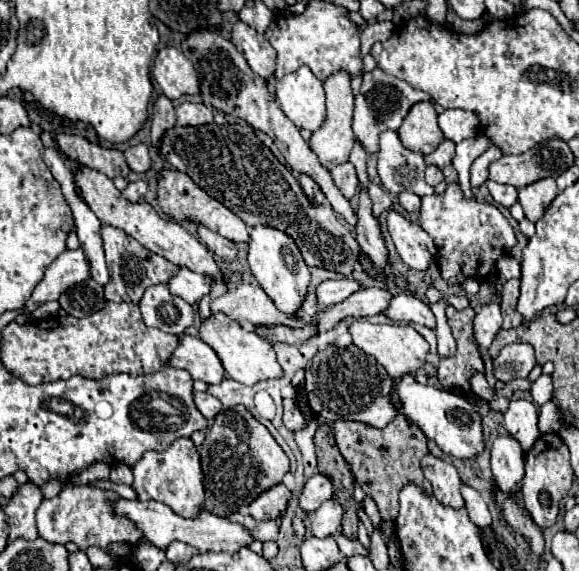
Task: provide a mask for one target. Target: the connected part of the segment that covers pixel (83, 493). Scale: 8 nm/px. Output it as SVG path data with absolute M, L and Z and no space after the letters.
M66 484L64 490L54 496L52 500L44 500L36 512L36 522L38 522L38 532L44 540L54 542L54 544L68 544L74 542L82 552L86 548L96 546L104 552L108 552L108 546L118 542L118 544L128 544L128 546L138 546L144 540L142 530L126 516L120 516L112 502L118 500L120 496L112 490L96 488L90 484Z

